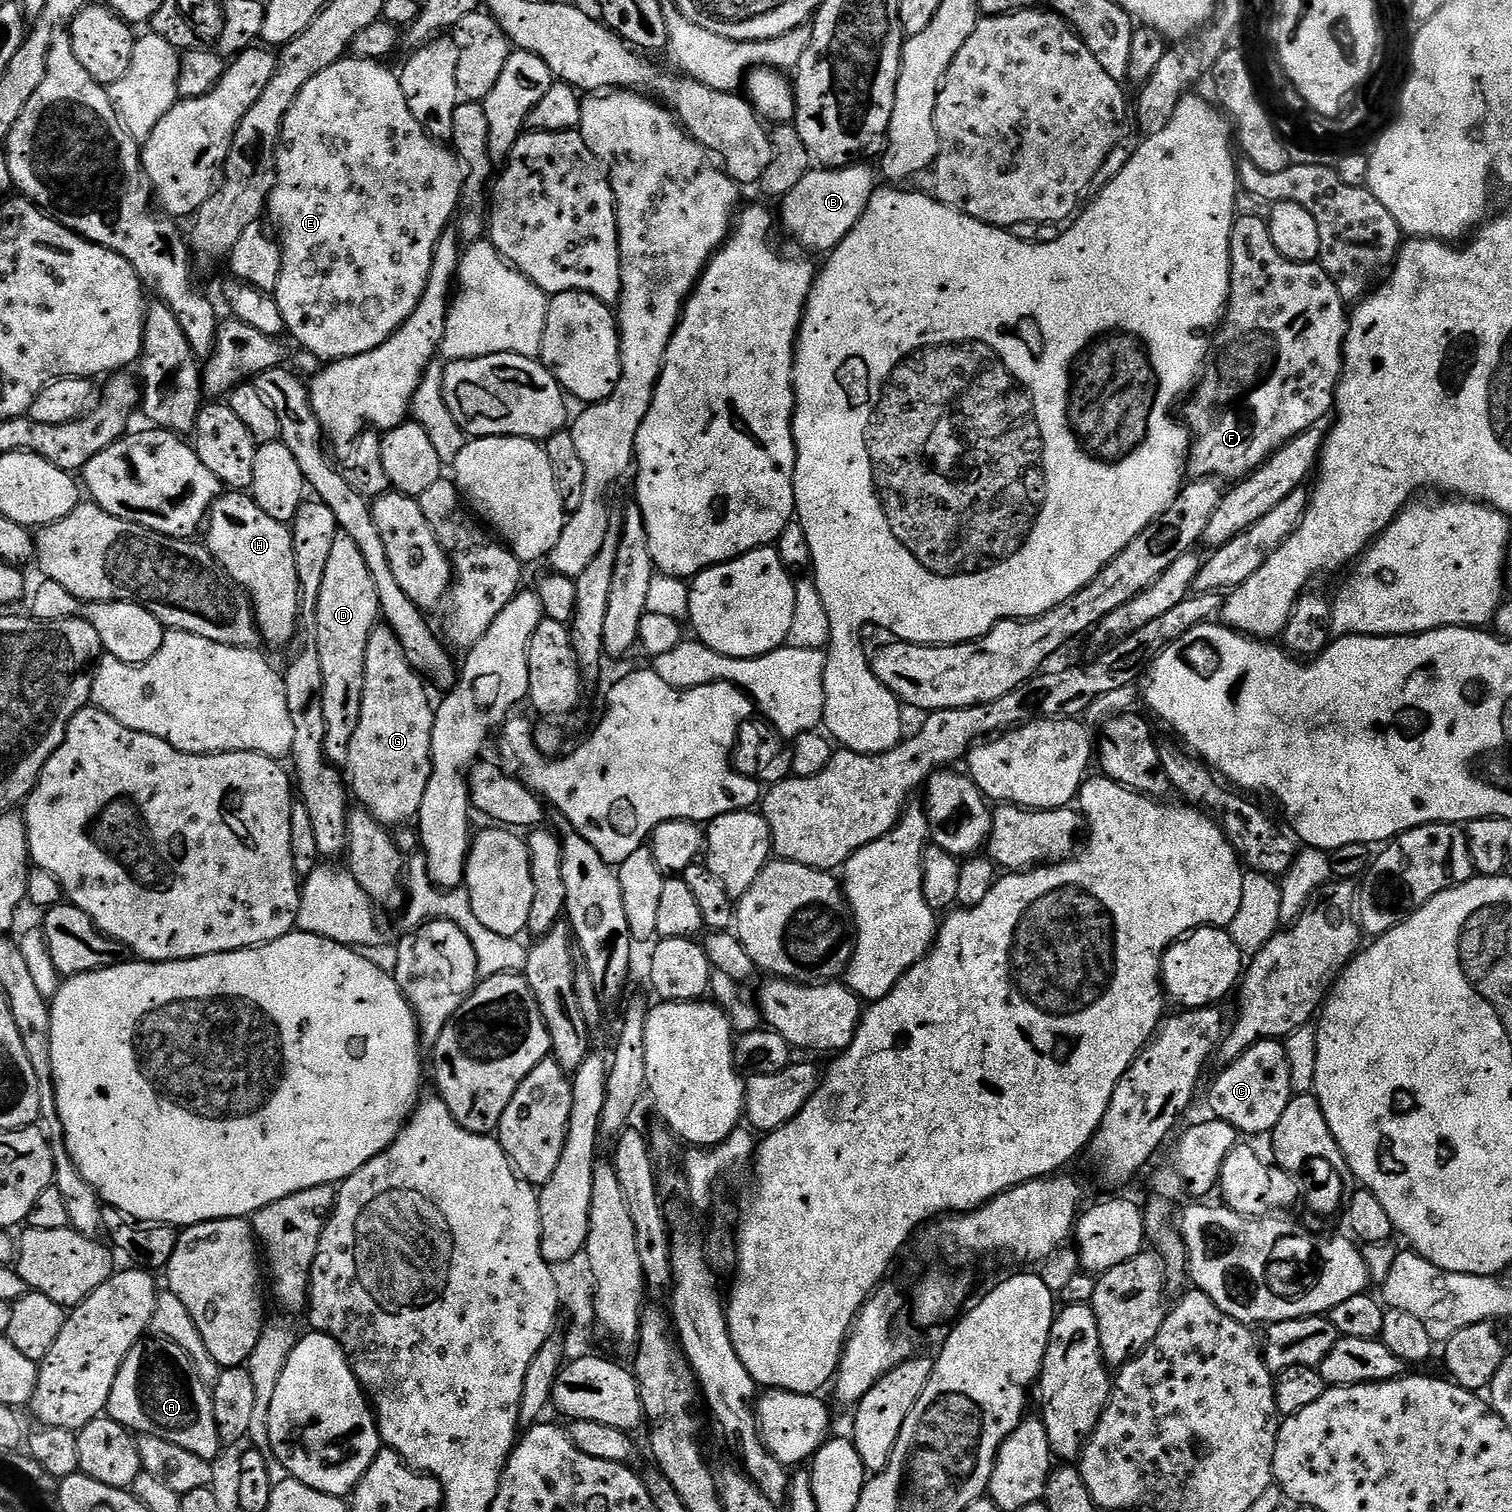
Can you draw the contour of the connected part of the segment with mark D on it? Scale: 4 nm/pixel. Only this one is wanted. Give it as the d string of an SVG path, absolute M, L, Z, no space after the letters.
M337 531L334 546L330 549L330 558L326 565L326 575L322 577L322 590L318 594L316 619L314 621L314 643L318 658L322 662L322 714L326 714L326 746L324 753L328 761L337 766L347 765L350 758L350 742L354 739L354 730L358 730L358 718L362 714L362 682L366 674L366 642L370 634L381 623L378 590L374 590L374 578L370 578L370 569L358 545L346 535Z

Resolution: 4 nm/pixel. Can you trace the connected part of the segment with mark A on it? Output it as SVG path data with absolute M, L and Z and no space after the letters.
M145 1338L132 1347L130 1354L126 1354L118 1370L118 1378L114 1378L114 1390L110 1390L106 1416L133 1434L174 1442L174 1446L182 1446L182 1450L190 1450L190 1454L198 1454L198 1458L203 1460L215 1461L216 1455L222 1451L209 1385L196 1373L186 1350L182 1350L182 1346L174 1346L174 1342L169 1340Z

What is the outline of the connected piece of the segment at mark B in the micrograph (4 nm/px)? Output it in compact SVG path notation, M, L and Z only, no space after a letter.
M853 162L844 168L809 170L806 178L802 178L802 182L798 182L798 186L794 186L794 190L779 201L779 227L781 224L802 247L809 248L804 250L821 254L831 252L862 218L878 181L872 177L871 170L860 163L864 162Z

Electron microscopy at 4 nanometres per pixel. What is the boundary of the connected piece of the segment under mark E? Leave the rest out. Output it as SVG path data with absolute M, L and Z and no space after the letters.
M349 55L334 62L334 66L326 66L326 70L314 74L314 78L302 86L298 98L294 98L294 106L290 106L280 131L280 145L276 147L276 184L268 196L266 209L267 219L272 219L280 231L278 243L282 266L274 299L278 302L278 310L282 310L287 335L292 335L303 351L314 354L321 362L345 360L382 346L382 342L392 337L407 322L410 314L414 314L428 285L438 238L449 227L448 219L451 221L457 215L460 203L466 173L461 159L451 147L429 136L414 118L403 94L399 75L395 71L392 73L386 65L378 60L363 60Z

